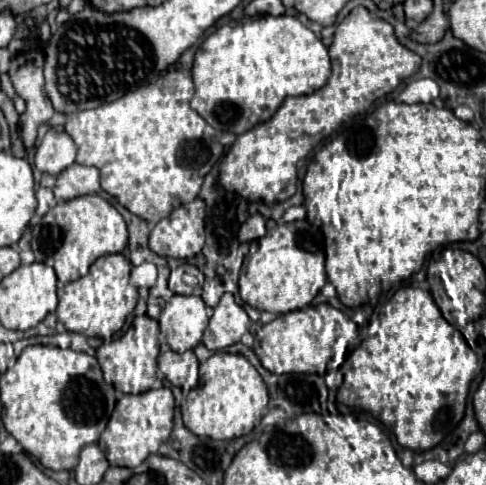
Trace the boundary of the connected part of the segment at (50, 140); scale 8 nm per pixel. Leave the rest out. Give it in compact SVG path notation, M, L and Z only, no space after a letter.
M48 130L40 146L36 148L36 168L40 172L58 176L62 170L74 164L76 144L66 132Z

